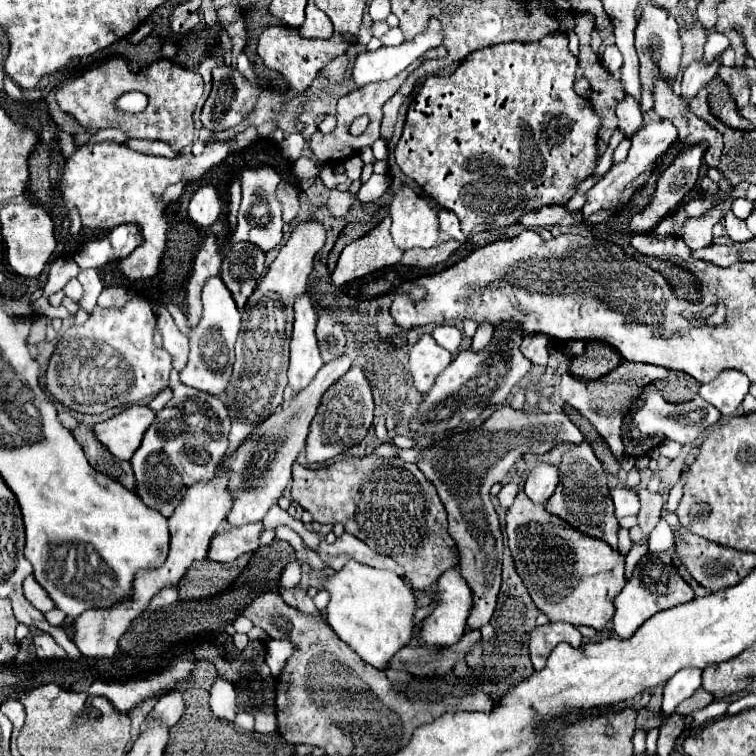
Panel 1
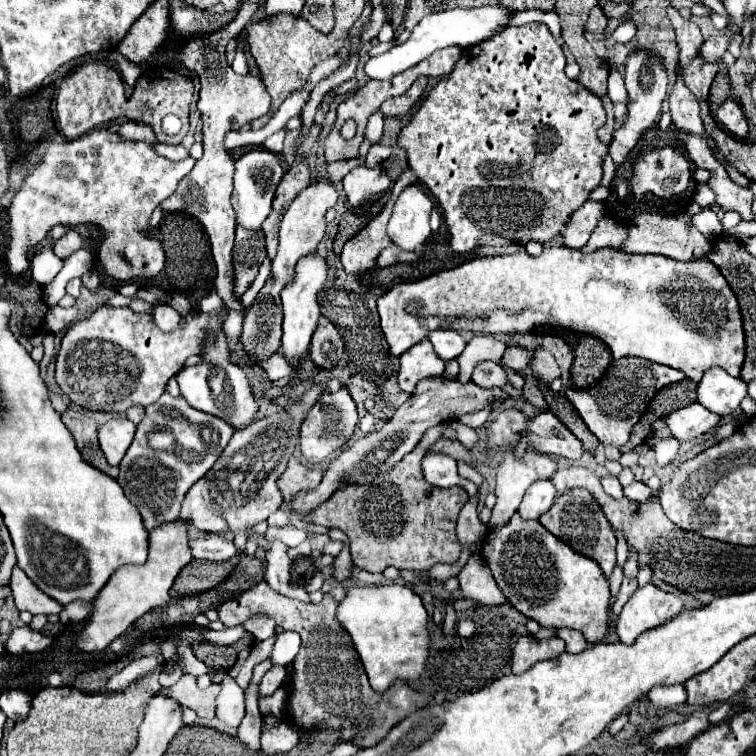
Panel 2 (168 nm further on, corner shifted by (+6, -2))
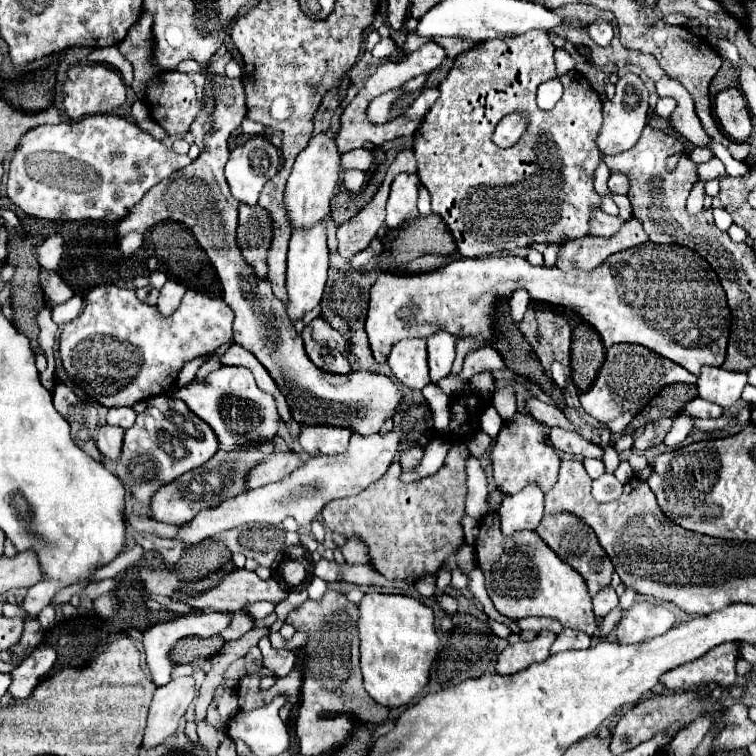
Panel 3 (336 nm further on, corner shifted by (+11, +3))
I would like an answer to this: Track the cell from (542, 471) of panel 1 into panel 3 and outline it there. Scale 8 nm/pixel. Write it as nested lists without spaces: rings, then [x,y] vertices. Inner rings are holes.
[[[527,485],[519,493],[509,495],[499,509],[501,533],[513,537],[517,531],[533,531],[543,519],[543,491],[537,485]]]

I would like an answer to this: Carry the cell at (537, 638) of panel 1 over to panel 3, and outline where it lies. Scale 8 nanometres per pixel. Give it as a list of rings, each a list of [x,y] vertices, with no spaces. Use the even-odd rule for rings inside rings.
[[[541,631],[541,635],[531,643],[519,641],[505,647],[497,657],[495,671],[499,675],[513,675],[527,669],[533,663],[545,661],[549,657],[549,647],[553,641],[555,641],[555,635],[551,631]]]

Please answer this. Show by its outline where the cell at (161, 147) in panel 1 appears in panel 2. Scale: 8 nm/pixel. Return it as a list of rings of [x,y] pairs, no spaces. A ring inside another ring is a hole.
[[[154,144],[154,150],[160,154],[160,156],[164,156],[164,158],[168,158],[168,160],[182,160],[182,158],[186,158],[188,156],[188,150],[184,148],[184,146],[166,146],[166,144]]]

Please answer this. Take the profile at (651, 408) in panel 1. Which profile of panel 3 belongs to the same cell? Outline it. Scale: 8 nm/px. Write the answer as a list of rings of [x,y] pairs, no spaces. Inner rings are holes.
[[[697,397],[697,399],[693,399],[689,405],[687,405],[687,411],[693,415],[693,417],[699,417],[699,419],[715,419],[715,417],[721,417],[721,413],[723,413],[723,409],[721,407],[717,407],[715,403],[711,403],[711,401],[705,401],[705,399],[701,399],[701,397]]]

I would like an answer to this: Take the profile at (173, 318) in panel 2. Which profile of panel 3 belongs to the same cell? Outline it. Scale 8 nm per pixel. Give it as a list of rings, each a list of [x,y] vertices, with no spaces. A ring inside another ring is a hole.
[[[167,281],[167,283],[161,287],[161,295],[159,295],[159,303],[157,303],[159,311],[161,311],[163,315],[171,315],[171,313],[179,307],[185,291],[187,291],[185,285],[175,283],[175,281]]]

